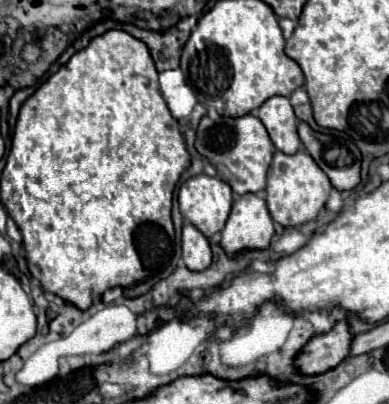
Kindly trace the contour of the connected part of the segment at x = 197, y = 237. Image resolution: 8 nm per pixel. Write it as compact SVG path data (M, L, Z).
M185 224L181 232L181 250L183 250L183 262L189 270L205 270L209 266L213 254L209 248L209 240L193 226Z

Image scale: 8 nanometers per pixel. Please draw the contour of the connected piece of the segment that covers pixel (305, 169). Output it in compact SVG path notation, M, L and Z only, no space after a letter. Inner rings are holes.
M299 148L295 154L283 154L275 152L269 172L267 172L267 188L265 188L265 202L269 208L269 214L275 222L281 226L299 226L309 220L315 220L319 210L325 206L331 192L331 182L327 174L315 164L315 160Z

